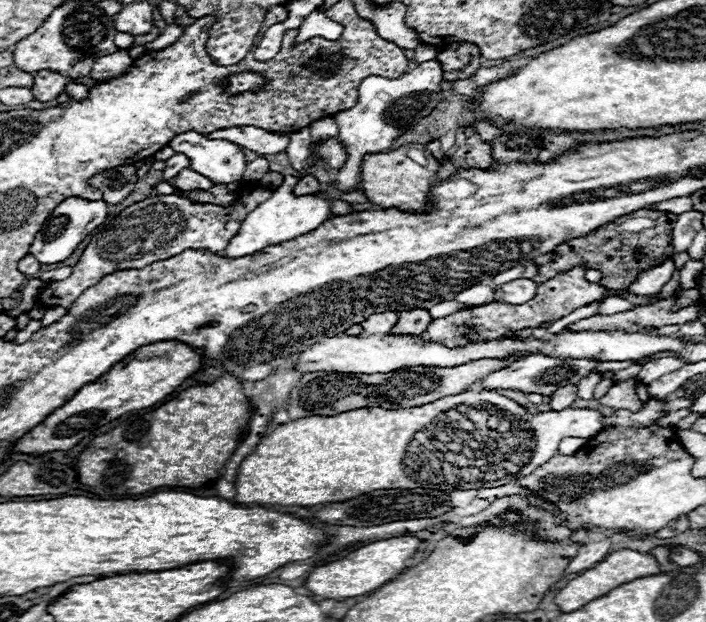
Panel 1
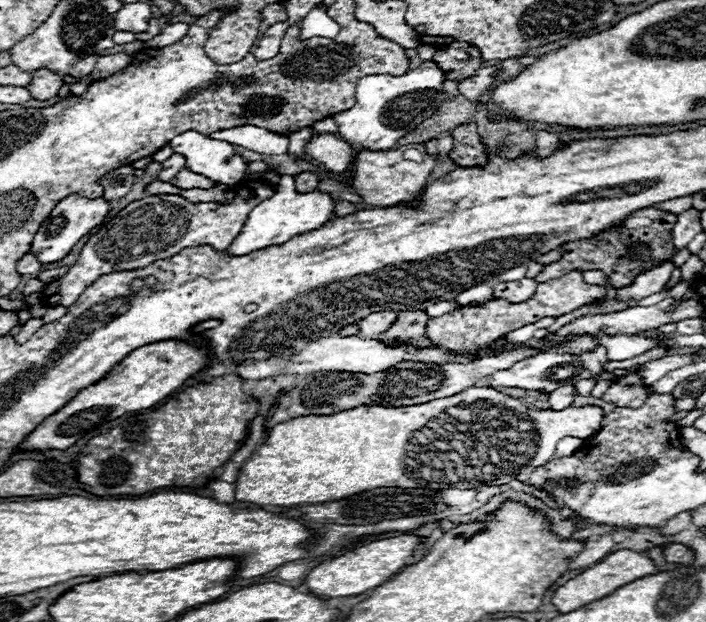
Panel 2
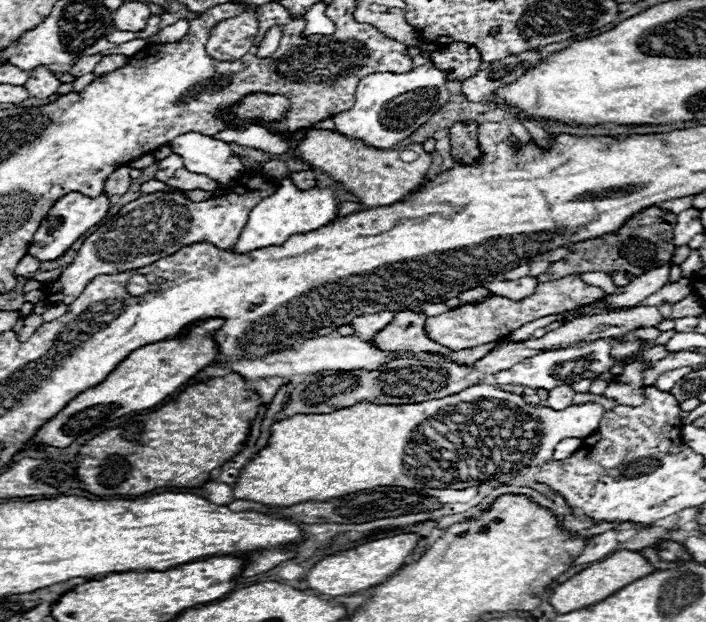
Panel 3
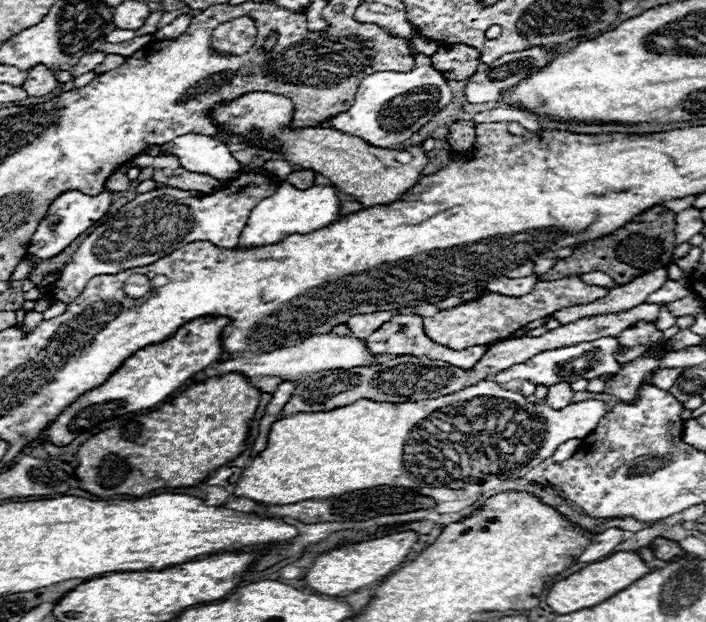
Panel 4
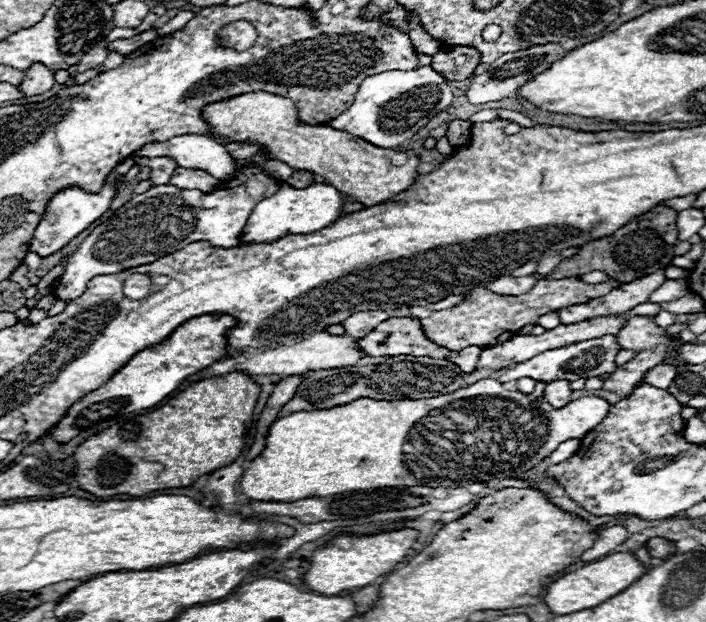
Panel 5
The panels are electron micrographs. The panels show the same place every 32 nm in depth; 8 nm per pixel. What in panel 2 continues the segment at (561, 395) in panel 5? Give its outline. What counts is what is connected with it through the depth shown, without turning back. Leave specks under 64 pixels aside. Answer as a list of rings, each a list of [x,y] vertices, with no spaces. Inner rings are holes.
[[[560,386],[558,390],[552,390],[552,394],[548,398],[548,404],[550,404],[552,410],[564,410],[564,408],[572,406],[574,396],[576,396],[574,386]]]

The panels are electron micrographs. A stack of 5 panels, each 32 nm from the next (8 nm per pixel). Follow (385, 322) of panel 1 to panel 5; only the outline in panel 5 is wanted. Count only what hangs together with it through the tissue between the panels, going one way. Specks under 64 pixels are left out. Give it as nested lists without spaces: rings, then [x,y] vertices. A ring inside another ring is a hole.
[[[374,310],[374,312],[356,312],[352,316],[348,316],[342,326],[346,330],[348,336],[352,338],[362,338],[366,336],[370,330],[374,330],[380,322],[388,320],[390,316],[386,312],[380,312],[380,310]]]

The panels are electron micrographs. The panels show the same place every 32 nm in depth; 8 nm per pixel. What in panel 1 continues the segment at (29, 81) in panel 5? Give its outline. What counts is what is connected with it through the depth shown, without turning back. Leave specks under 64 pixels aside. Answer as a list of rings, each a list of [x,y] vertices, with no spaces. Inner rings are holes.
[[[40,70],[36,74],[32,74],[36,78],[36,82],[32,84],[32,94],[36,100],[40,102],[48,102],[52,98],[56,98],[64,86],[68,84],[68,78],[62,74],[52,74],[50,70]]]

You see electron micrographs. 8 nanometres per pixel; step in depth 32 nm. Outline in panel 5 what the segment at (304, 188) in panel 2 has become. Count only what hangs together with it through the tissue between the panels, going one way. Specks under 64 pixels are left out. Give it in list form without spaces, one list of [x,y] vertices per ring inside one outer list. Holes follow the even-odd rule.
[[[298,170],[298,172],[294,172],[286,182],[288,182],[292,188],[306,188],[306,186],[310,186],[310,184],[314,182],[314,174],[304,172],[304,170]]]

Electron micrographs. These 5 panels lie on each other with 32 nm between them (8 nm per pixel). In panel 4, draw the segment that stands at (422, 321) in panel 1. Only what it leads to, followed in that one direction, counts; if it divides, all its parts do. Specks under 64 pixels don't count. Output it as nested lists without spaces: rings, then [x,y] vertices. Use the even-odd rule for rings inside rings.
[[[406,314],[406,316],[394,316],[390,318],[384,326],[380,326],[380,330],[376,330],[374,336],[368,336],[368,340],[364,340],[364,344],[372,350],[372,354],[394,354],[394,356],[400,356],[400,354],[410,354],[410,356],[428,356],[428,358],[440,358],[445,362],[452,362],[464,370],[472,368],[478,358],[482,356],[482,352],[489,348],[486,346],[472,346],[464,350],[450,350],[445,346],[436,344],[432,340],[426,338],[424,330],[422,330],[422,318],[416,316],[416,314]]]

